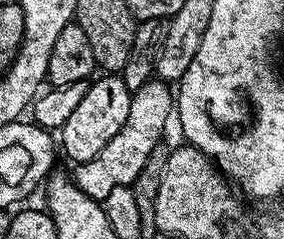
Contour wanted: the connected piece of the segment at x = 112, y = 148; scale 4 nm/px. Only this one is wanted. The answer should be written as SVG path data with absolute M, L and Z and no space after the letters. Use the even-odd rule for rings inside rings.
M152 81L137 89L131 96L129 105L129 117L125 117L125 125L121 125L121 133L93 157L93 161L85 161L74 168L73 181L81 193L85 193L90 199L102 201L113 193L118 187L130 187L134 183L137 173L145 169L145 161L149 153L164 138L163 130L167 122L173 119L173 91L168 84L162 81Z

